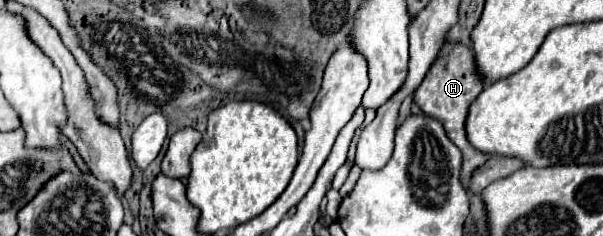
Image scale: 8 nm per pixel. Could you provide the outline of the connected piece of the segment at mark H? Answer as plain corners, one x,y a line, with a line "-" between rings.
457,41
457,43
445,43
439,57
435,59
435,63
431,65
431,69
427,71
423,83
417,87
413,101
417,103
419,109
423,109
427,115
441,119
445,125
445,131
449,135
449,139
461,149
463,153
463,175
461,175
461,183
465,187
467,183
467,175
471,175
471,171
475,167
479,167
481,163
487,161
487,155
475,151
467,137
465,137
465,117
467,117
467,109
469,105
475,101
475,97
483,91
483,81
477,77
475,73
475,61
473,61
473,53
471,49

